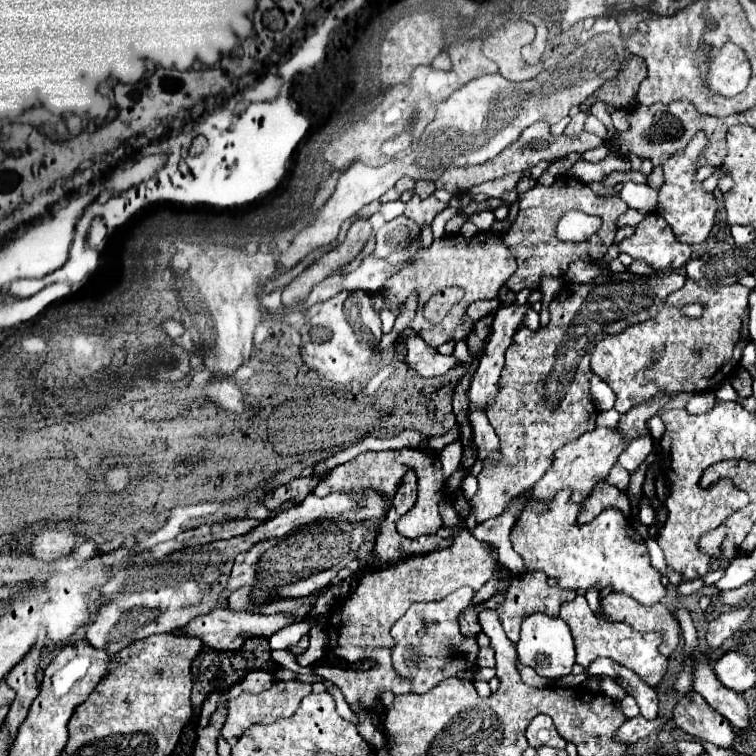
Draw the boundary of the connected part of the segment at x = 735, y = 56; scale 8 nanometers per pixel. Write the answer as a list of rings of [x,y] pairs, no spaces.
[[[725,43],[709,63],[707,87],[721,97],[733,97],[747,87],[749,77],[751,67],[745,51],[733,43]]]

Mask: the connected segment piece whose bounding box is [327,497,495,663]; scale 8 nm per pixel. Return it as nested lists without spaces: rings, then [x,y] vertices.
[[[449,497],[441,499],[441,519],[445,527],[449,527],[455,537],[449,549],[431,551],[427,555],[411,557],[403,563],[391,565],[389,569],[367,573],[359,579],[359,585],[351,593],[351,597],[343,603],[343,607],[331,615],[327,633],[329,633],[329,649],[347,661],[357,661],[365,647],[391,647],[393,639],[389,635],[393,623],[401,619],[401,615],[409,609],[415,601],[439,601],[445,599],[459,587],[473,587],[475,591],[481,589],[491,577],[495,569],[495,555],[493,547],[483,541],[475,541],[467,527],[459,525],[457,513]]]

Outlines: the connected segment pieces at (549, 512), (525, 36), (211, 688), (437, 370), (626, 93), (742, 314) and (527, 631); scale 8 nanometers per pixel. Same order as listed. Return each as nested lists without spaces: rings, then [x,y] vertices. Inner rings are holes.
[[[561,489],[553,499],[549,501],[529,501],[525,511],[521,513],[517,525],[511,531],[511,543],[513,549],[523,557],[525,571],[545,571],[549,577],[557,579],[557,585],[567,589],[605,589],[613,587],[613,591],[627,593],[633,599],[637,599],[643,605],[653,605],[665,597],[665,587],[661,583],[661,575],[657,569],[653,569],[649,561],[647,547],[643,539],[631,529],[629,521],[623,517],[617,507],[607,507],[607,511],[601,511],[593,521],[579,523],[579,513],[585,503],[575,503],[571,499],[573,491]]]
[[[509,21],[503,29],[483,41],[483,53],[499,65],[499,73],[509,81],[533,79],[543,71],[543,63],[529,65],[521,57],[521,47],[535,39],[535,27],[527,21]]]
[[[255,637],[255,639],[249,639],[241,649],[237,651],[217,651],[213,647],[203,647],[201,653],[195,657],[193,661],[193,711],[195,711],[195,717],[199,717],[199,709],[203,705],[203,701],[219,691],[223,693],[227,687],[233,687],[237,683],[241,683],[247,673],[251,671],[269,671],[269,673],[275,673],[275,669],[279,667],[279,663],[275,663],[271,659],[271,647],[269,647],[269,641],[267,639],[261,639],[261,637]]]
[[[419,335],[399,337],[395,345],[401,341],[405,341],[407,345],[407,365],[423,377],[445,375],[449,369],[459,365],[459,359],[455,355],[441,355],[435,347],[429,347],[429,343],[425,343]]]
[[[631,55],[628,63],[624,63],[617,77],[617,81],[605,83],[601,89],[597,89],[591,95],[591,101],[601,101],[601,95],[604,96],[602,101],[605,104],[613,106],[615,109],[625,108],[631,99],[638,92],[641,81],[647,77],[647,65],[645,61],[637,55]]]
[[[687,279],[685,287],[669,295],[665,307],[653,319],[631,325],[617,335],[607,335],[597,343],[591,353],[591,371],[605,379],[617,393],[615,409],[627,413],[653,399],[655,393],[677,395],[717,388],[741,361],[743,349],[751,343],[749,293],[751,289],[741,283],[703,289]],[[693,301],[705,305],[705,313],[699,319],[685,317],[679,311],[681,305]]]
[[[535,613],[525,617],[521,625],[521,639],[515,645],[519,661],[527,667],[531,667],[537,675],[547,679],[561,679],[571,673],[575,665],[575,643],[571,637],[569,627],[563,623],[563,619],[551,619],[545,613]]]

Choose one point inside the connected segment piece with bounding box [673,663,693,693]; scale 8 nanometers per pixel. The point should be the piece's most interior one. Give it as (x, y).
(684, 683)

